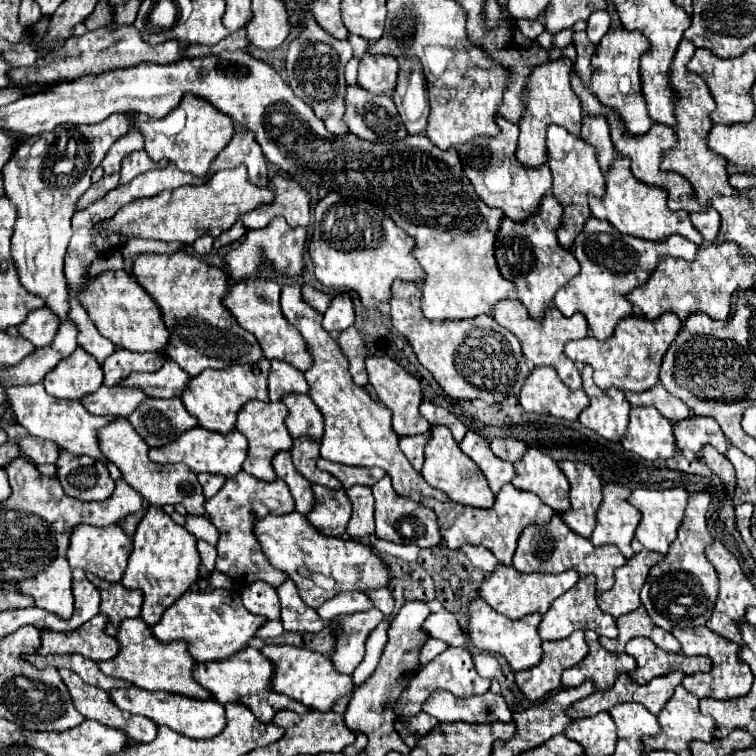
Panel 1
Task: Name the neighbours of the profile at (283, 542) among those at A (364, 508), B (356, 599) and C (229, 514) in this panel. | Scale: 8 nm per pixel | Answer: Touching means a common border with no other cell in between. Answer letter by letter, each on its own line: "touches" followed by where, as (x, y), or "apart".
A: touches (355, 539)
B: touches (339, 593)
C: touches (260, 544)

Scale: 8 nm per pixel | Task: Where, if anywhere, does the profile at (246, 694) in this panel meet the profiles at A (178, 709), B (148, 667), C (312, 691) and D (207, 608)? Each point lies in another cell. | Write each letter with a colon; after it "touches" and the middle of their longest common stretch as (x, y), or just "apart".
A: touches (217, 701)
B: touches (199, 683)
C: touches (275, 691)
D: touches (223, 657)

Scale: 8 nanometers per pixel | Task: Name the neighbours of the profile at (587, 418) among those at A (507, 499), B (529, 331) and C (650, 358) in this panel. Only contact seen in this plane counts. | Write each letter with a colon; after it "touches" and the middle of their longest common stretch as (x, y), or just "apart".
A: apart
B: touches (580, 377)
C: touches (596, 383)

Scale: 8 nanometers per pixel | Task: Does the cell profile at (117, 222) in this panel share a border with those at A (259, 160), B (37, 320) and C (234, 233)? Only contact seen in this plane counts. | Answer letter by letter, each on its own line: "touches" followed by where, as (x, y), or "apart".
A: touches (246, 171)
B: apart
C: touches (227, 229)

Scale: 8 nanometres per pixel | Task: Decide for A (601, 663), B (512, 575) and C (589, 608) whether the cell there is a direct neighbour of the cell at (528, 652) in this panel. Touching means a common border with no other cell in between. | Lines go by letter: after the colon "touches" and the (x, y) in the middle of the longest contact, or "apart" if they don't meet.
A: apart
B: touches (506, 615)
C: touches (537, 629)

